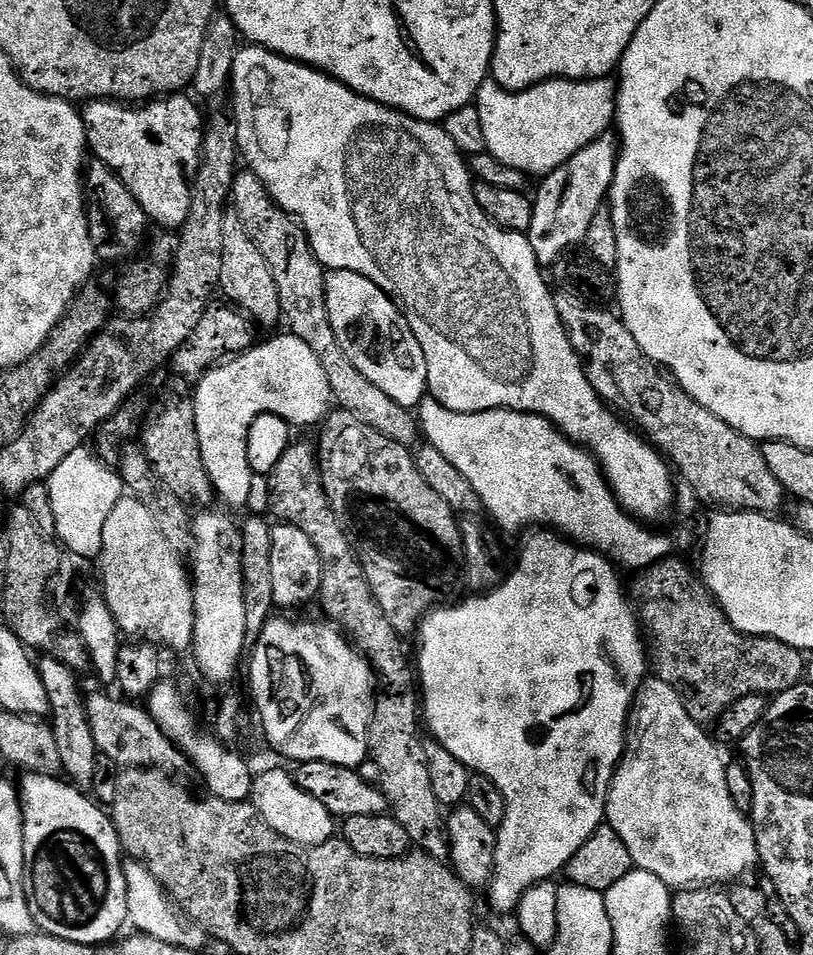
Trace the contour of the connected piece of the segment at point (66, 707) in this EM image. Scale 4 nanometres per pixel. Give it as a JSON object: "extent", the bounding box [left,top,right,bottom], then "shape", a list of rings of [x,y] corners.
{"extent":[39,654,101,789],"shape":[[[44,654],[39,659],[40,677],[42,686],[46,686],[50,723],[62,758],[63,775],[77,788],[91,789],[94,782],[94,766],[98,766],[98,758],[101,755],[94,738],[94,730],[90,730],[86,692],[80,689],[81,677],[58,658]]]}

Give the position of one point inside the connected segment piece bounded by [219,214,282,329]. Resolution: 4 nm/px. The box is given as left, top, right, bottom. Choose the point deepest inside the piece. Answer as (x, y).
(246, 281)

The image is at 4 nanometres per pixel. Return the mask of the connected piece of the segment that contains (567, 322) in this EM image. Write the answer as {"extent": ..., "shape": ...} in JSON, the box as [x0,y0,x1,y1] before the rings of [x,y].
{"extent":[555,290,786,513],"shape":[[[560,290],[555,297],[558,318],[562,318],[574,350],[584,361],[590,386],[617,413],[632,416],[631,423],[667,457],[678,476],[680,471],[679,479],[693,487],[701,505],[713,504],[713,509],[733,512],[779,513],[776,511],[786,501],[786,493],[778,478],[770,474],[764,449],[757,441],[726,426],[722,418],[710,414],[706,406],[690,398],[634,342],[634,334],[630,334],[615,311],[607,312],[600,308],[604,306],[597,306],[573,292]]]}

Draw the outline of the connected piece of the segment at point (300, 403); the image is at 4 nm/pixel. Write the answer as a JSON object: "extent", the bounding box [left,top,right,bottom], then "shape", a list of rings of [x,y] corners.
{"extent":[195,335,334,504],"shape":[[[283,335],[225,359],[195,385],[196,425],[204,465],[215,495],[232,504],[244,504],[252,496],[254,473],[248,461],[248,427],[257,418],[277,416],[296,426],[300,411],[308,404],[309,422],[319,425],[334,404],[326,370],[322,370],[314,350],[297,336]]]}

